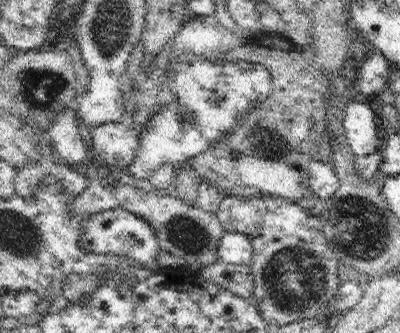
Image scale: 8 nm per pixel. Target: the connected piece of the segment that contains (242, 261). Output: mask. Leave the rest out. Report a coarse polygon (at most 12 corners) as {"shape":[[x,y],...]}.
{"shape":[[224,232],[222,272],[237,275],[252,262],[244,234]]}

